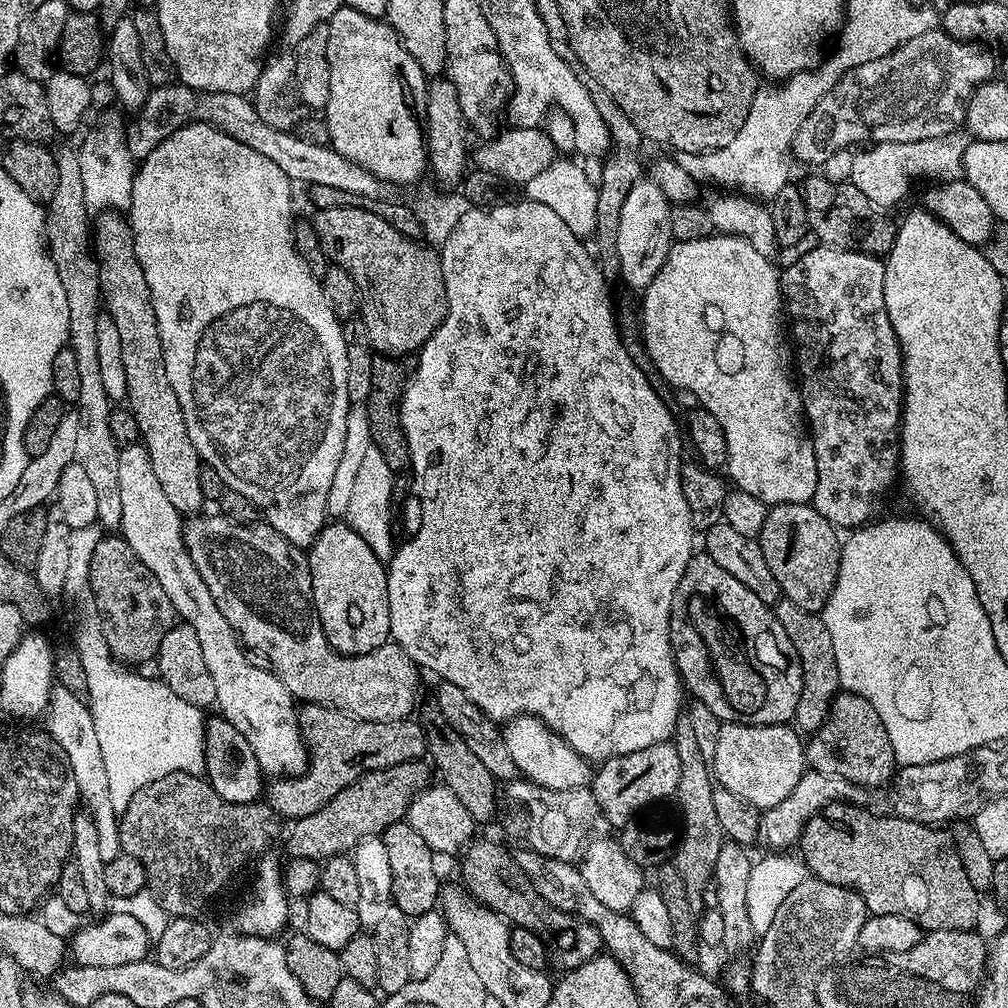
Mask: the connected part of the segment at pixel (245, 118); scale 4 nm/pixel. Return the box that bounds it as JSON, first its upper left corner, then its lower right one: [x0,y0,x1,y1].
[125,82,394,200]

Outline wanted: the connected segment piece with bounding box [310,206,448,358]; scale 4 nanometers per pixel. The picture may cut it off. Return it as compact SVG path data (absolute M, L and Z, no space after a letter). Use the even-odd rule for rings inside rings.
M334 206L333 208L321 208L311 217L311 224L317 232L318 242L322 250L328 256L329 261L354 278L354 282L360 291L359 319L364 321L366 330L370 334L370 342L373 349L379 355L393 358L405 358L411 354L419 353L425 342L432 337L434 330L446 318L448 313L448 299L446 298L446 286L442 278L442 266L437 249L427 248L413 237L402 234L390 226L378 214L361 208L347 208L346 206Z

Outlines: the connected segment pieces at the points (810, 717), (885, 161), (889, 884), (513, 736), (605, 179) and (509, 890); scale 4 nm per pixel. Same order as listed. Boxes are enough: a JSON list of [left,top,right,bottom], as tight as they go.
[[774,598,841,734],[850,134,969,210],[798,802,982,932],[503,716,590,790],[576,67,642,282],[460,839,601,970]]

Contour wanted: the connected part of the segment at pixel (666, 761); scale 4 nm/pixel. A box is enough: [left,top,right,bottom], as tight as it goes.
[590,740,682,830]

